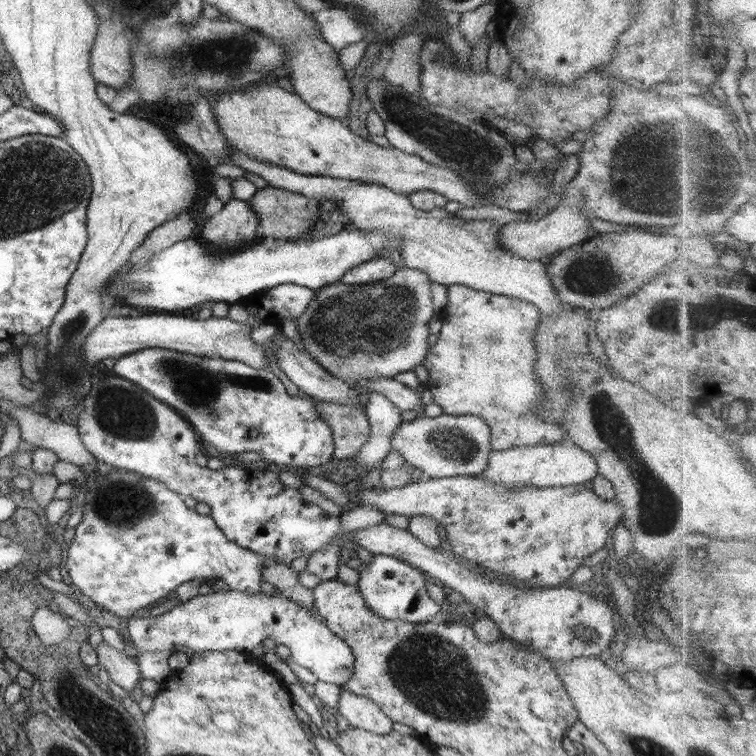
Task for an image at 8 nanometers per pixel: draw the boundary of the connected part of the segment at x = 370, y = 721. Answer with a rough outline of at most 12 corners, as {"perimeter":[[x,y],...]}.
{"perimeter":[[341,688],[337,706],[350,727],[379,735],[393,720],[369,698]]}

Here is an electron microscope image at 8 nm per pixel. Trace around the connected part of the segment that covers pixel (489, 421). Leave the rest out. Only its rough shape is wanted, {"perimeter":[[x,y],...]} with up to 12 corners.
{"perimeter":[[446,287],[422,362],[444,414],[482,418],[491,450],[560,443],[538,419],[541,314]]}

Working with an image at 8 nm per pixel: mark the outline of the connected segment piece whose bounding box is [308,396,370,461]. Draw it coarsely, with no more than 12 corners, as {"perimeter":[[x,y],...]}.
{"perimeter":[[308,396],[334,439],[333,459],[358,454],[370,439],[364,411]]}

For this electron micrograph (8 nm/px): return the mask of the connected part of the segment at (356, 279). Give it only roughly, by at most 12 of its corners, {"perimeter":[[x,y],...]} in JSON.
{"perimeter":[[378,257],[357,264],[337,281],[364,285],[394,276],[397,266]]}

